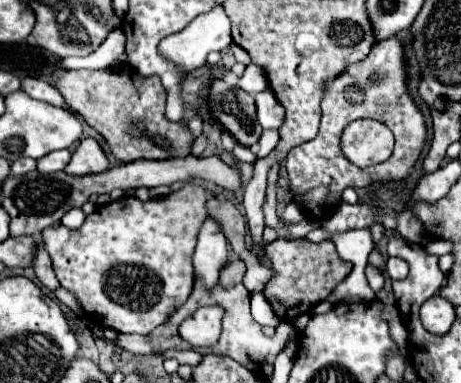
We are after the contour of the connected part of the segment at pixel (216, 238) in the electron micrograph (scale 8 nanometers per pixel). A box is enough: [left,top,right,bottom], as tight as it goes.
[193,218,227,290]

